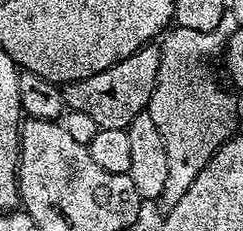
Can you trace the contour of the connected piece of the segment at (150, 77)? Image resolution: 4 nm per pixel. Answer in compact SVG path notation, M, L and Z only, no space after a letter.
M149 45L140 51L135 51L130 57L126 57L110 69L102 73L94 73L94 77L63 84L65 108L94 117L94 121L98 121L100 128L126 129L130 121L134 121L134 117L138 117L138 113L142 113L147 108L150 97L154 93L159 60L159 46Z

